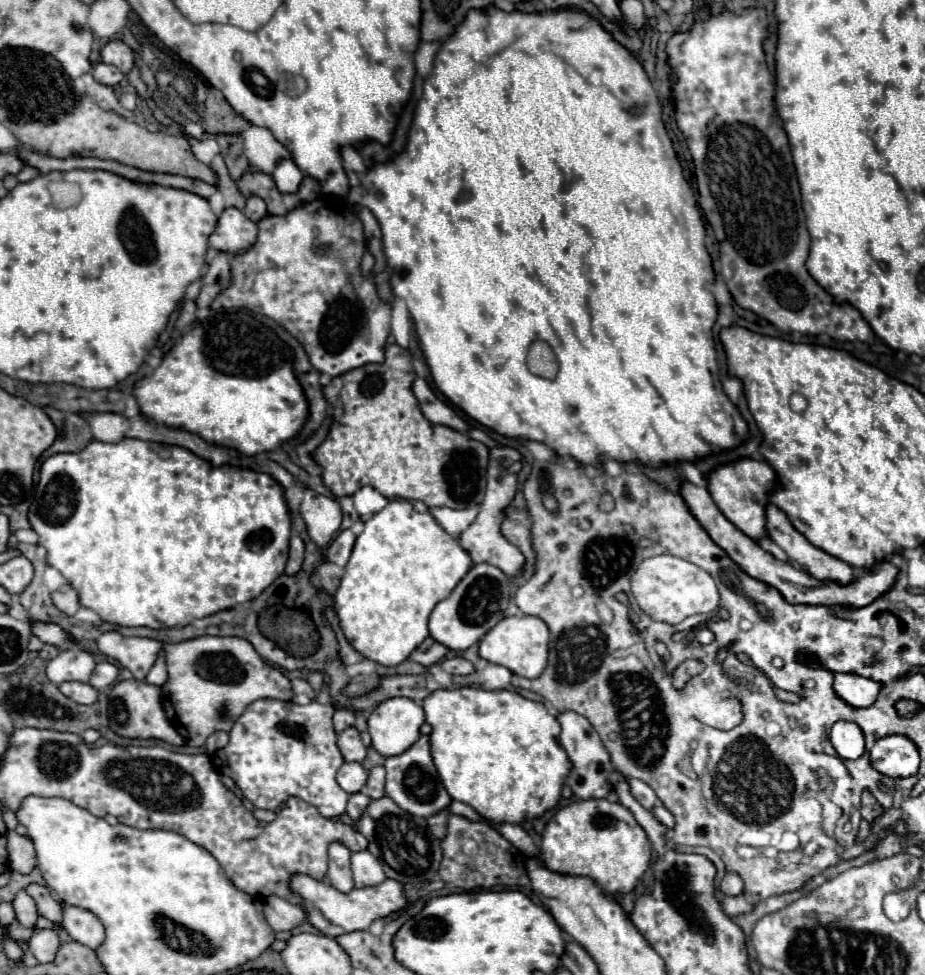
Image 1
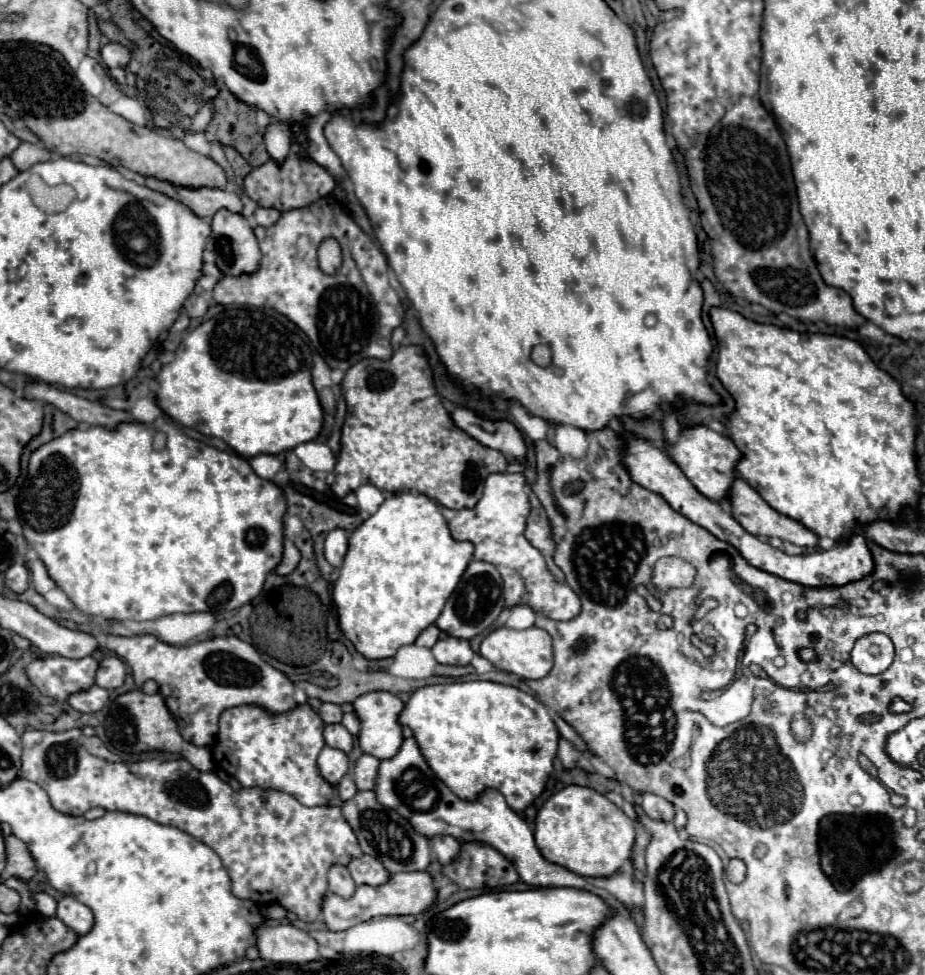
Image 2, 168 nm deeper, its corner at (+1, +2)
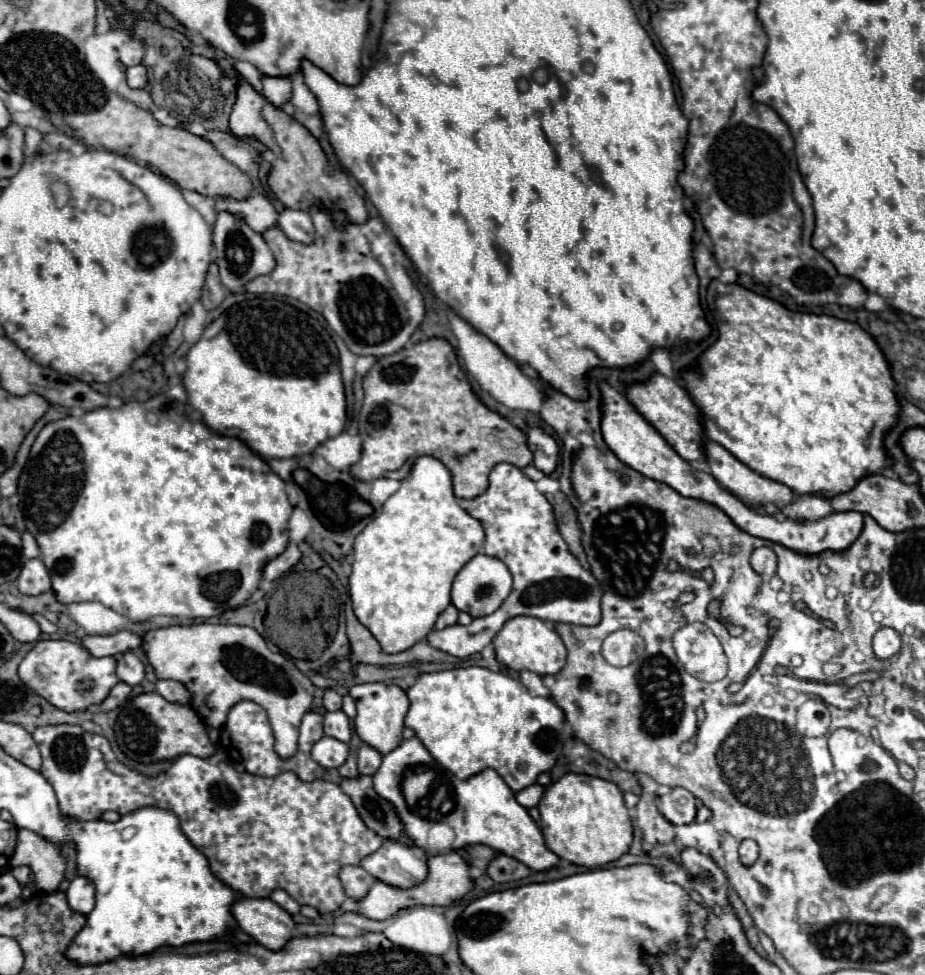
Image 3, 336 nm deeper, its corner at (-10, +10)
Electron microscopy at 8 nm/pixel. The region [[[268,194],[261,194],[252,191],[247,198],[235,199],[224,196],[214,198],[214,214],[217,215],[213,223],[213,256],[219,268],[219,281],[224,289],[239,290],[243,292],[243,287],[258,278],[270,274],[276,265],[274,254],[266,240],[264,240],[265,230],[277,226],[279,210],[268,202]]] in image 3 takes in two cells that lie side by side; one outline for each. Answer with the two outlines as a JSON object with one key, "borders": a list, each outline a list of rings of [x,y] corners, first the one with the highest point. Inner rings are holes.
{"borders":[[[[252,191],[247,198],[235,199],[224,196],[214,198],[214,214],[228,211],[234,216],[241,218],[250,226],[251,230],[259,232],[260,235],[265,233],[265,230],[277,226],[279,210],[268,202],[266,198],[268,194],[261,194],[257,191]]],[[[228,211],[220,212],[212,227],[214,261],[219,268],[219,281],[228,292],[230,288],[230,290],[239,290],[239,293],[242,293],[243,287],[250,280],[270,274],[274,270],[276,265],[274,254],[264,240],[264,235],[251,230],[241,218]]]]}

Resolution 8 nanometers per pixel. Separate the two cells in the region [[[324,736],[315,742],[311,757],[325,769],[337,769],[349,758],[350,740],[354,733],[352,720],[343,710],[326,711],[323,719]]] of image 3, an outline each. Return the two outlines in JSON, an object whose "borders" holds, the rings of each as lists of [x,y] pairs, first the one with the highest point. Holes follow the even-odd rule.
{"borders":[[[[343,710],[326,711],[323,719],[325,736],[336,738],[340,742],[350,743],[354,728],[352,720]]],[[[324,735],[319,742],[315,742],[311,750],[311,757],[325,769],[337,769],[346,762],[350,753],[349,743],[340,742],[336,738]]]]}

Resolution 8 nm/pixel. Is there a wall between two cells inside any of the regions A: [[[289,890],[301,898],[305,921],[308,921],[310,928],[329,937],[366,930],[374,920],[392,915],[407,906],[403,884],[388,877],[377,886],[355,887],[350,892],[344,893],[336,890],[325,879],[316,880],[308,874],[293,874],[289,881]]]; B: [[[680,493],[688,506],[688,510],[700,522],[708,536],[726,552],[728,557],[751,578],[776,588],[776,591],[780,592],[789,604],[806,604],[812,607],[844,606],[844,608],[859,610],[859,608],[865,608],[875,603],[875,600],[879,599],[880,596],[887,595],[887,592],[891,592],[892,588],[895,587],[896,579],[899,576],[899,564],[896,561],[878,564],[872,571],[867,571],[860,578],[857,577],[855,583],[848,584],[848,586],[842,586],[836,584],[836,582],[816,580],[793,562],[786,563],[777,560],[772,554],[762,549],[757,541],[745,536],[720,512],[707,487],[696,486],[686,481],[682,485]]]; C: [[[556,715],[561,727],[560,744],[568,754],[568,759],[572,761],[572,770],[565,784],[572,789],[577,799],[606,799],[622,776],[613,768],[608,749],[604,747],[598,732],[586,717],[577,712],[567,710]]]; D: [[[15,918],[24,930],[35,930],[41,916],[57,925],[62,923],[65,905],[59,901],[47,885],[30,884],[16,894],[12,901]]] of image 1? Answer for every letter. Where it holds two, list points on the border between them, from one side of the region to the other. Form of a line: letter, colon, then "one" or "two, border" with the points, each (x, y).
A: one
B: one
C: one
D: two, border (25, 890), (34, 903), (41, 915)

